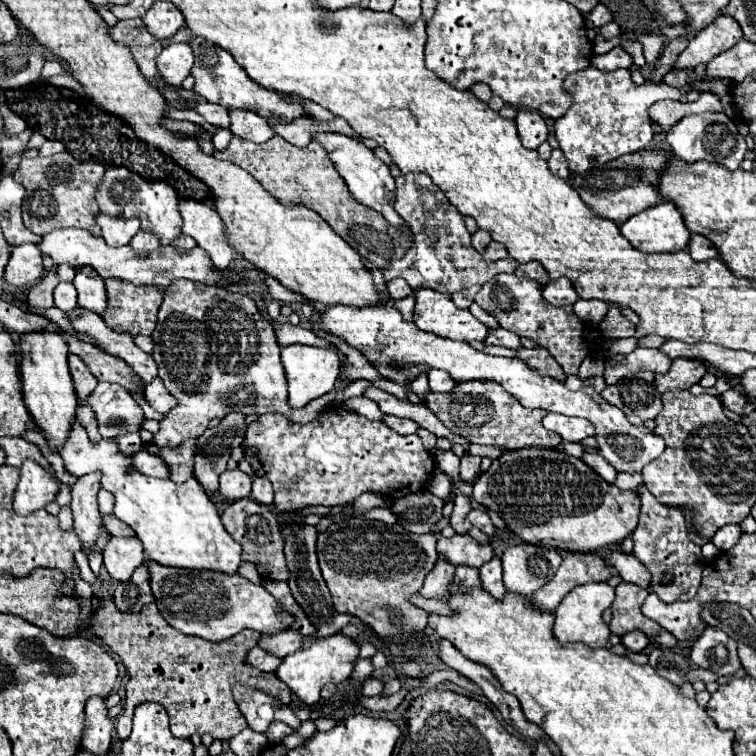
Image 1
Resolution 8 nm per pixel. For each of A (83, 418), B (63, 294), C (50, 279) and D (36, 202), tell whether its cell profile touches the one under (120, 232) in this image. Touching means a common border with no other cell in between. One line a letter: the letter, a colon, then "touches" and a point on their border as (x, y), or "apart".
A: apart
B: apart
C: apart
D: touches (97, 223)

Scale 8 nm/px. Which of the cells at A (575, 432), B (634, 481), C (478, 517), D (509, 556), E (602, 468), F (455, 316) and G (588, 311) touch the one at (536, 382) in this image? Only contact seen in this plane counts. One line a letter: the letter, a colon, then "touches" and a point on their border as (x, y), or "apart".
A: touches (575, 416)
B: touches (629, 472)
C: apart
D: apart
E: touches (608, 462)
F: touches (437, 333)
G: apart

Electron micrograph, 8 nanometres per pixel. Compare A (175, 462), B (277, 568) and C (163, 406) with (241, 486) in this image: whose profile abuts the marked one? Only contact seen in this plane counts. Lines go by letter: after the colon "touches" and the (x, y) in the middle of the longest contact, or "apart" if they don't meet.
A: apart
B: touches (238, 499)
C: apart

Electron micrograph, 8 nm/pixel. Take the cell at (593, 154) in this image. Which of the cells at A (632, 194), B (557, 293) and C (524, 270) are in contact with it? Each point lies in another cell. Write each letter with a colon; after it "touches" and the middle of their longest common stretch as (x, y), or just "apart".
A: touches (608, 161)
B: apart
C: apart

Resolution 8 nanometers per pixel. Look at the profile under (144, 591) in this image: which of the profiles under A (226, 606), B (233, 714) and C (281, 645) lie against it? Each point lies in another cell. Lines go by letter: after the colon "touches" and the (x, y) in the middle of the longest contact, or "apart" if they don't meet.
A: touches (149, 582)
B: touches (117, 607)
C: apart

